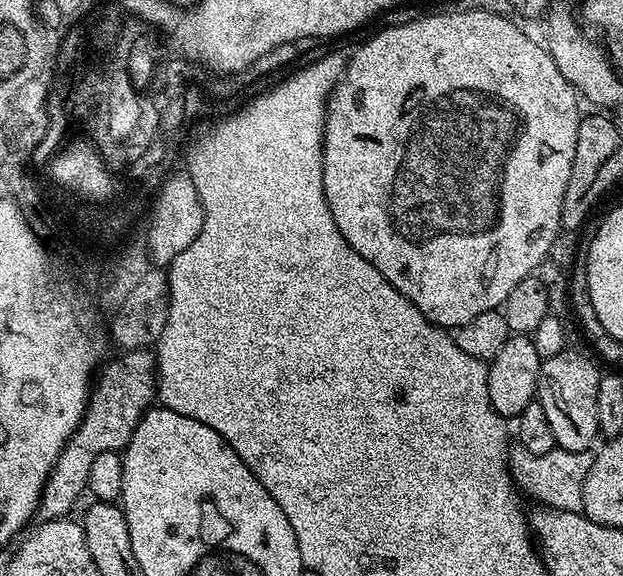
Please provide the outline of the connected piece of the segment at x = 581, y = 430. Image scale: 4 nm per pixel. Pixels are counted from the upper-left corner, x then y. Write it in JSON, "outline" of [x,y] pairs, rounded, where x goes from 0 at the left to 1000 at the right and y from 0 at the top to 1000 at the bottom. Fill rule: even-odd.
{"outline":[[[920,604],[896,611],[896,618],[872,623],[867,632],[867,651],[860,668],[860,691],[876,708],[876,724],[889,750],[894,776],[928,785],[942,781],[960,760],[960,667],[965,637],[960,639],[937,615]]]}

